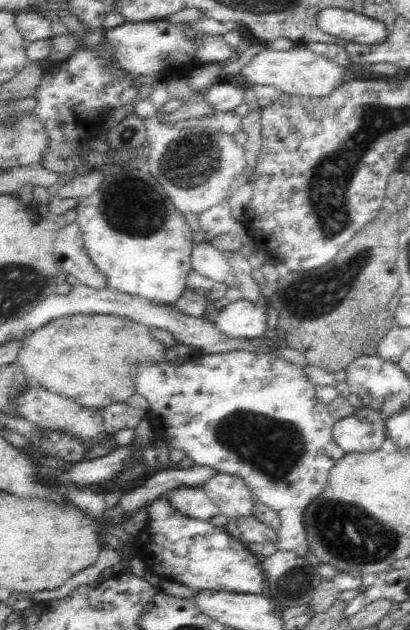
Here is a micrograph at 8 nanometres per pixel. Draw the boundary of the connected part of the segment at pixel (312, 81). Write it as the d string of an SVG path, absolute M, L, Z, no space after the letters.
M296 43L286 51L267 47L256 54L239 73L245 76L249 85L270 85L283 91L283 94L307 97L325 97L333 89L343 85L344 81L349 81L346 69L318 53L313 53L304 43Z

